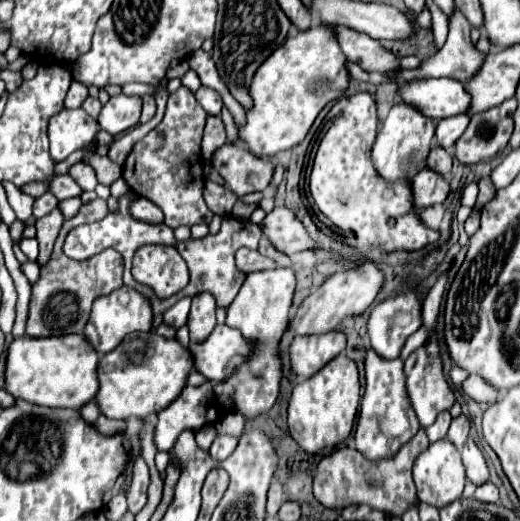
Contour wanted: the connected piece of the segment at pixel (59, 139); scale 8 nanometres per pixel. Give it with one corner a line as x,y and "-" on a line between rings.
61,110
49,122
49,142
51,142
51,158
55,162
65,160
71,152
89,146
100,130
97,120
87,118
83,110

